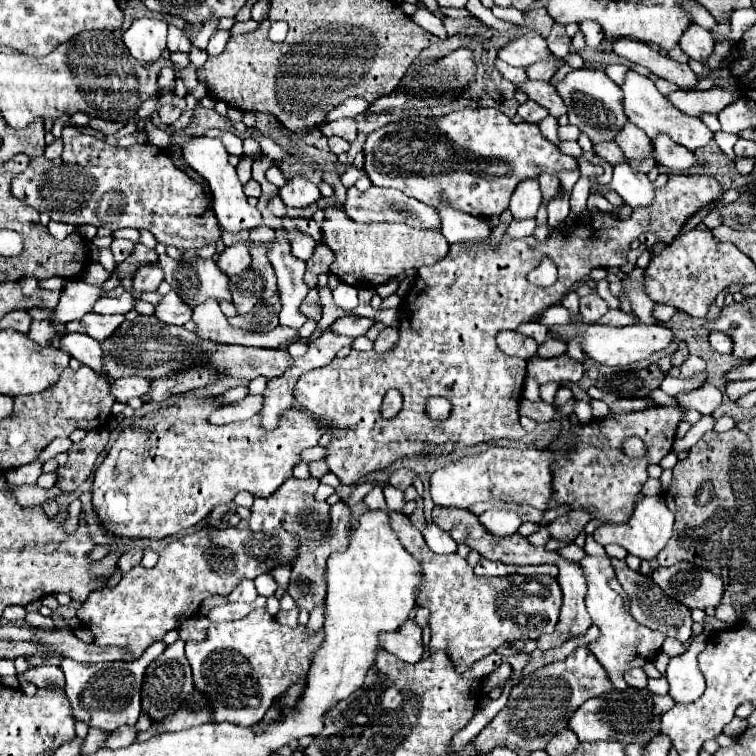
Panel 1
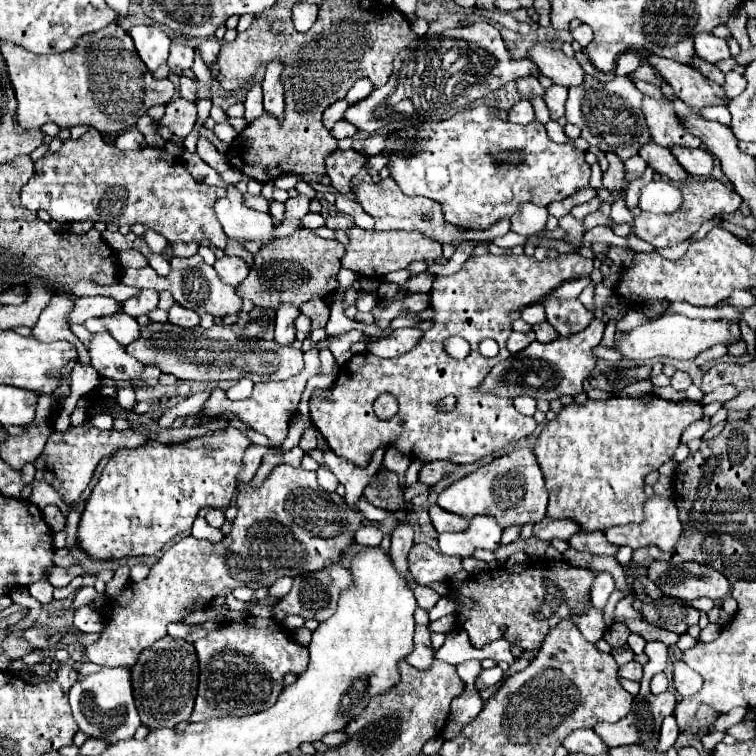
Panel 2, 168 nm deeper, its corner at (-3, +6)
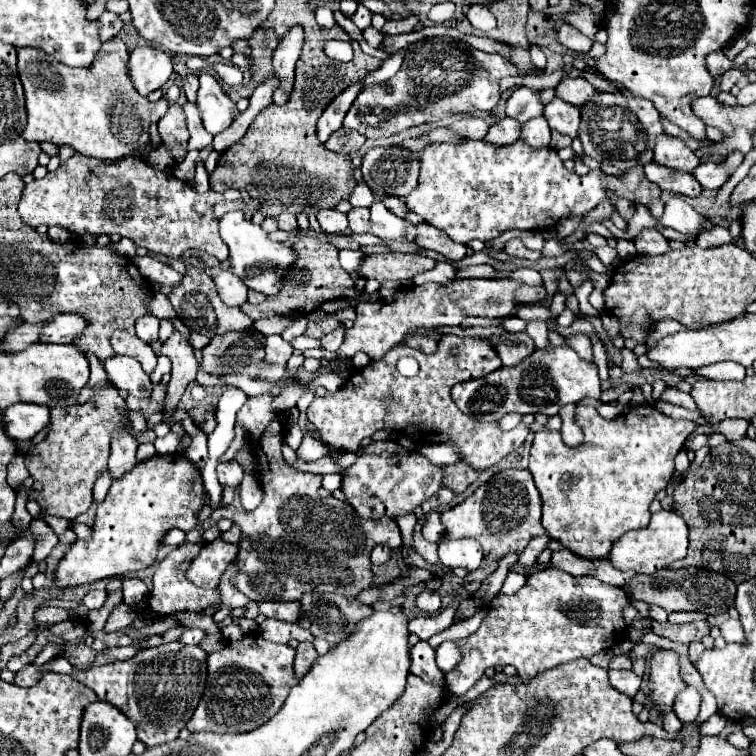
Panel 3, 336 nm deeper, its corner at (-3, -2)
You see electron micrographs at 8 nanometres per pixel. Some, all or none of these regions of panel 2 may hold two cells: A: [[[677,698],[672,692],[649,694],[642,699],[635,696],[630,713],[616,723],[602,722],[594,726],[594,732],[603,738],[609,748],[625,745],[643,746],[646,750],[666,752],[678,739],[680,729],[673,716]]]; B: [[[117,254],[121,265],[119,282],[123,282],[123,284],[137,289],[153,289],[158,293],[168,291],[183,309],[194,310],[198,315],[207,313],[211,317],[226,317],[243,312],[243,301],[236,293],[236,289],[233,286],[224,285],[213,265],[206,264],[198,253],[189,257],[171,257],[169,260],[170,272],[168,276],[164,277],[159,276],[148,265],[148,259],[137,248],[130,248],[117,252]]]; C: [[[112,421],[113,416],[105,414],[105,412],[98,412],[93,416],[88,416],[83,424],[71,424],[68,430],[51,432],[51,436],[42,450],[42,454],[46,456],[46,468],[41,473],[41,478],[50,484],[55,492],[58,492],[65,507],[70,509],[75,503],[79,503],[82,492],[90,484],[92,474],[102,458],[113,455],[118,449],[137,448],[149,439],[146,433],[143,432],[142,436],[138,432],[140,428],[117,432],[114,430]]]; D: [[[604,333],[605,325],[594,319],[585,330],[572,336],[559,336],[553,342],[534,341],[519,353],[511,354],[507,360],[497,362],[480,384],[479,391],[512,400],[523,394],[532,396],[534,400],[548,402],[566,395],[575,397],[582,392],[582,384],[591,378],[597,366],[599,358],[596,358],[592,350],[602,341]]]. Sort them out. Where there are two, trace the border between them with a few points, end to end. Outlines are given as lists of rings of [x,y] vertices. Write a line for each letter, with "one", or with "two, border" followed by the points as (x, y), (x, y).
A: two, border (672, 715), (668, 715), (661, 723), (655, 750)
B: two, border (148, 266), (134, 268), (121, 269)
C: two, border (88, 417), (91, 423), (98, 428), (113, 429)
D: one

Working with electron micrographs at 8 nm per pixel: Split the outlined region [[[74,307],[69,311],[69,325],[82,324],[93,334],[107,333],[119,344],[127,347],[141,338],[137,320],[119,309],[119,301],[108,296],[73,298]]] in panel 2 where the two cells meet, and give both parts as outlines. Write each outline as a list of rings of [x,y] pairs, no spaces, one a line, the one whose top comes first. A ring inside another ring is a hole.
[[[92,296],[73,298],[74,307],[69,311],[67,320],[69,325],[84,324],[89,318],[103,318],[116,314],[119,301],[108,296]]]
[[[119,310],[112,316],[89,318],[83,325],[90,333],[110,334],[119,344],[127,347],[141,338],[141,326],[136,321],[129,317],[128,314],[125,314],[123,310]]]

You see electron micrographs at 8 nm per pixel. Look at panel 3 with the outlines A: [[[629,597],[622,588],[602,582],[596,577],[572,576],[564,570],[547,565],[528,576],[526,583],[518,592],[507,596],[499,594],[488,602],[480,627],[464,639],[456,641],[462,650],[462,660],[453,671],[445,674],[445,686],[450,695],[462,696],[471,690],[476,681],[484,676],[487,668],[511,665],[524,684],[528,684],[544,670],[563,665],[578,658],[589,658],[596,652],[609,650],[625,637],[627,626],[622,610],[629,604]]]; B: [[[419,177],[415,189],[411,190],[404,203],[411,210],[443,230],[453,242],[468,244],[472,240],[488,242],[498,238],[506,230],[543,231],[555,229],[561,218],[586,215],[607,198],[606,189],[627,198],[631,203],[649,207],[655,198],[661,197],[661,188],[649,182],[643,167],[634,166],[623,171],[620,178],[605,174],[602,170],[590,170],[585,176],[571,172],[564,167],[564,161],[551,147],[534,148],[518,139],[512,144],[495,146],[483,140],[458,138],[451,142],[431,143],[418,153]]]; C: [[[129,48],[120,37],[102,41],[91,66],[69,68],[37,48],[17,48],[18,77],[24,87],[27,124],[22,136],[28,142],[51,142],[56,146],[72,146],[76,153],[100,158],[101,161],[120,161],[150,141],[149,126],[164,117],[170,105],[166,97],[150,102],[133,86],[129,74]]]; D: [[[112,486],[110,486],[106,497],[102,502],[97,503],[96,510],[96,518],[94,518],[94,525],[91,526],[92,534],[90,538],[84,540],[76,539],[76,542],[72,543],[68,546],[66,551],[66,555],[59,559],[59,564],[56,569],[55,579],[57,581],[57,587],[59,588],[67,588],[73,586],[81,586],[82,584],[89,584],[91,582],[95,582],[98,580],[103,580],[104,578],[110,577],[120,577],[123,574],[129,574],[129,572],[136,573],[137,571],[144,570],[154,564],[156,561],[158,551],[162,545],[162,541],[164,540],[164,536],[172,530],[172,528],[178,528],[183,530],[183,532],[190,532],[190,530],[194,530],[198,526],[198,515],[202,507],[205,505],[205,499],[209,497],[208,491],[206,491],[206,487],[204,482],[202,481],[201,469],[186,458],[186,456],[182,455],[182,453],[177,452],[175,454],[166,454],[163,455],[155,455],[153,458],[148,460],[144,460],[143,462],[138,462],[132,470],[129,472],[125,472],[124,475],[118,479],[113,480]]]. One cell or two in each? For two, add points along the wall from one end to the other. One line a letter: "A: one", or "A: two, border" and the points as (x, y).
A: one
B: one
C: one
D: one

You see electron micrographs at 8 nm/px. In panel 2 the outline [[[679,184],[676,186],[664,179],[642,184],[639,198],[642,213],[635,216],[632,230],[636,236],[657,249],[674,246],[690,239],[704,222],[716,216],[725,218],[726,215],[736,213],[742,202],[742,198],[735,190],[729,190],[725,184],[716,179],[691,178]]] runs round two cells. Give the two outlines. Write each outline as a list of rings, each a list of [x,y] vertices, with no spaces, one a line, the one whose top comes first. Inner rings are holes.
[[[691,178],[688,181],[681,181],[679,184],[683,203],[675,214],[663,215],[642,211],[639,216],[635,216],[632,230],[636,236],[657,249],[674,246],[690,239],[704,222],[708,222],[716,216],[725,218],[726,215],[736,213],[742,202],[742,198],[736,194],[735,190],[729,190],[725,184],[716,179]]]
[[[651,180],[641,187],[639,208],[652,214],[675,214],[683,203],[682,191],[679,186],[668,180]]]

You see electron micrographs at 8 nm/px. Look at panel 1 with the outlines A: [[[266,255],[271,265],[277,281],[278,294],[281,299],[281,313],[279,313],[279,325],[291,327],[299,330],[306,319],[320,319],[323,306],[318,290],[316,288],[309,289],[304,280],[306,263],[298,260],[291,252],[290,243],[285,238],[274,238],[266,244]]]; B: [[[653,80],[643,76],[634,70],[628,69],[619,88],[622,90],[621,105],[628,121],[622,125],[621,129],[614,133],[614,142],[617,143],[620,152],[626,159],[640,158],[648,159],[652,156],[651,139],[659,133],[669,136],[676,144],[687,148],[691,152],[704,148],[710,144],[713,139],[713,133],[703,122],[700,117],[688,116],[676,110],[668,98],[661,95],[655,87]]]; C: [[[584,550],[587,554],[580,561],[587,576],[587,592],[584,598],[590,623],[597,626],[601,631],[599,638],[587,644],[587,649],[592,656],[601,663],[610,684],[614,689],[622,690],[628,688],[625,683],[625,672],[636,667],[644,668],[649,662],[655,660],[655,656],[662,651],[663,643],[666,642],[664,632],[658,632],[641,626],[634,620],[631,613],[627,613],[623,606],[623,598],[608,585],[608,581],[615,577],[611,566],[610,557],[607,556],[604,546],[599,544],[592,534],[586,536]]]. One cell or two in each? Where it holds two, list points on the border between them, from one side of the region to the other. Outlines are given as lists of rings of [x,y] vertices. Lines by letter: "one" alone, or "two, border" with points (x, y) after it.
A: two, border (310, 289), (299, 304), (299, 310), (306, 318)
B: two, border (628, 121), (630, 120), (634, 123), (650, 139)
C: one

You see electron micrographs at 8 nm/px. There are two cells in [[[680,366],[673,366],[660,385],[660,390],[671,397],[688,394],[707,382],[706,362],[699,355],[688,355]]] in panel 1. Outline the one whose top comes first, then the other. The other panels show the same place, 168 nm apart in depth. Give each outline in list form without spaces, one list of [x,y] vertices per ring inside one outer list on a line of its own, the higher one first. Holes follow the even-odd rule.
[[[688,355],[680,366],[673,366],[668,376],[675,378],[687,378],[692,375],[706,370],[706,362],[699,355]]]
[[[701,371],[687,378],[675,378],[667,375],[660,385],[660,390],[671,397],[688,394],[688,392],[702,388],[706,384],[707,378],[706,371]]]

